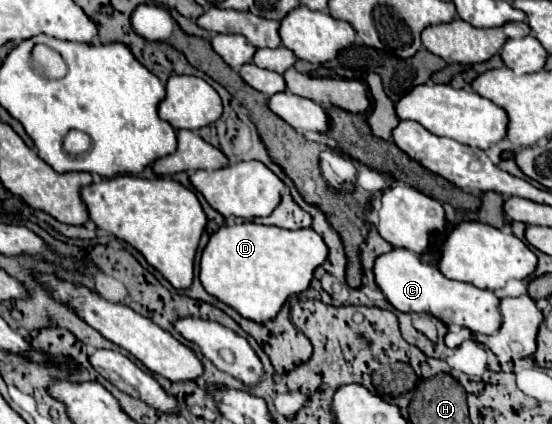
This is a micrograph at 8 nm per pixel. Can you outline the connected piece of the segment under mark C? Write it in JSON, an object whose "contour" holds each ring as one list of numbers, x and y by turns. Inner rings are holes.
{"contour":[[394,248,388,254,382,254,374,266,376,284,388,298,388,302,400,312,418,312,438,318,446,326,468,328,470,332,494,334,502,326,500,298,486,288,476,288,468,282,458,282,446,278,436,266,430,266,420,260,414,252,404,248]]}

